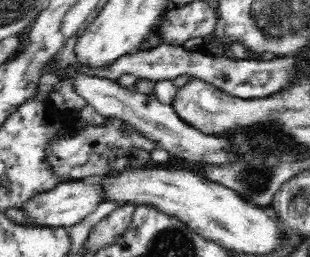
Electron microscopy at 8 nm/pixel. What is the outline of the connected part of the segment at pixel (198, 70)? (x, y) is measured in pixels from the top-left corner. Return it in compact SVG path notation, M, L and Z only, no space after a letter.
M162 43L155 48L148 50L139 50L129 56L122 56L112 67L106 68L102 72L82 71L77 68L80 73L86 75L96 75L106 79L115 80L121 75L135 75L139 79L157 81L166 81L166 79L174 80L180 75L190 75L197 77L214 87L238 97L238 99L256 99L256 97L266 97L272 95L276 91L280 91L282 87L290 85L290 77L294 77L294 73L290 73L291 66L294 65L294 56L288 55L282 59L274 59L274 57L250 57L245 59L235 59L226 55L216 55L209 51L192 51L184 46L176 44Z

